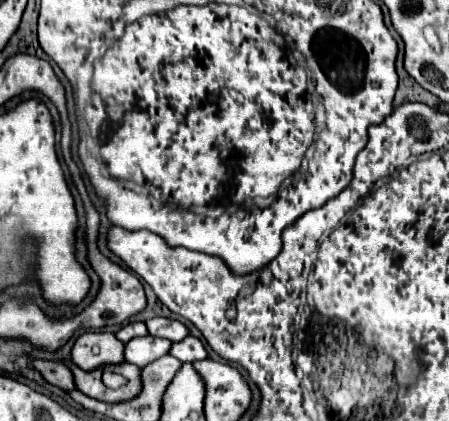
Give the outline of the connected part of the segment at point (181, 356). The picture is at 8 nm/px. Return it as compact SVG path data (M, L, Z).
M188 334L184 340L172 344L170 356L176 356L180 362L194 362L194 360L204 360L206 350L204 350L202 342L196 336Z

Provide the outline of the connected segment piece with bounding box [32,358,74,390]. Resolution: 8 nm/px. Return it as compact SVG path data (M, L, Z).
M32 358L32 366L44 376L46 382L50 382L50 384L62 388L62 390L72 390L72 388L74 388L72 372L70 372L62 362Z

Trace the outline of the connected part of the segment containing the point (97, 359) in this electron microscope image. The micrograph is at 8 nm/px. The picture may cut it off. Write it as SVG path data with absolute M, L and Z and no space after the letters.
M84 332L72 346L72 362L82 370L94 370L102 364L120 364L124 344L112 332Z

